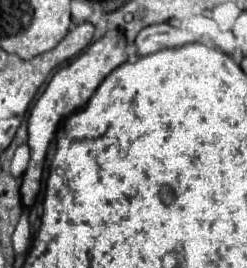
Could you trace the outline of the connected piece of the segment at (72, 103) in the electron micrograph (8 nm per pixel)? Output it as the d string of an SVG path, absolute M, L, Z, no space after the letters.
M110 30L104 38L100 38L98 42L94 42L84 54L80 54L76 60L72 60L62 70L58 70L54 74L54 78L50 80L50 84L46 86L44 94L34 104L34 108L30 112L30 120L28 120L28 146L32 150L30 152L30 164L28 164L28 170L22 176L22 186L20 186L20 198L22 198L24 208L30 208L36 202L36 196L40 192L40 182L42 182L42 170L44 170L46 152L48 152L50 142L56 136L56 130L60 126L64 126L64 122L66 122L68 116L72 116L74 112L82 110L88 104L88 100L92 98L92 94L100 86L100 82L114 68L118 68L120 64L126 62L124 48L126 48L126 38L122 36L122 32L120 30Z

